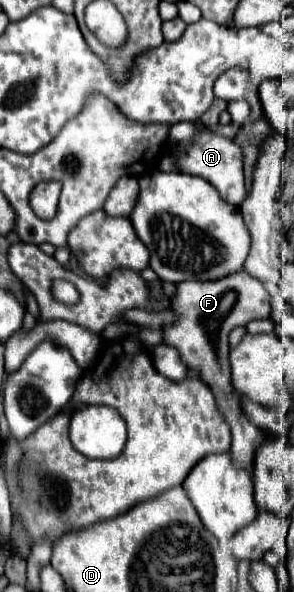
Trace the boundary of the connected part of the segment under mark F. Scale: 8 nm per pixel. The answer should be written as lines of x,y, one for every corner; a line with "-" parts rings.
248,272
234,274
232,278
222,278
220,282
182,282
178,284
178,294
172,304
178,314
178,322
164,328
164,342
180,348
184,352
184,362
190,370
198,370
202,380
212,388
216,402
230,424
232,446
230,454
240,468
252,470
252,458
258,440
264,440
262,432
244,416
238,398
230,386
230,362
228,362
228,334
236,326
244,326
250,320
270,316
270,294
264,290
262,282
252,278

